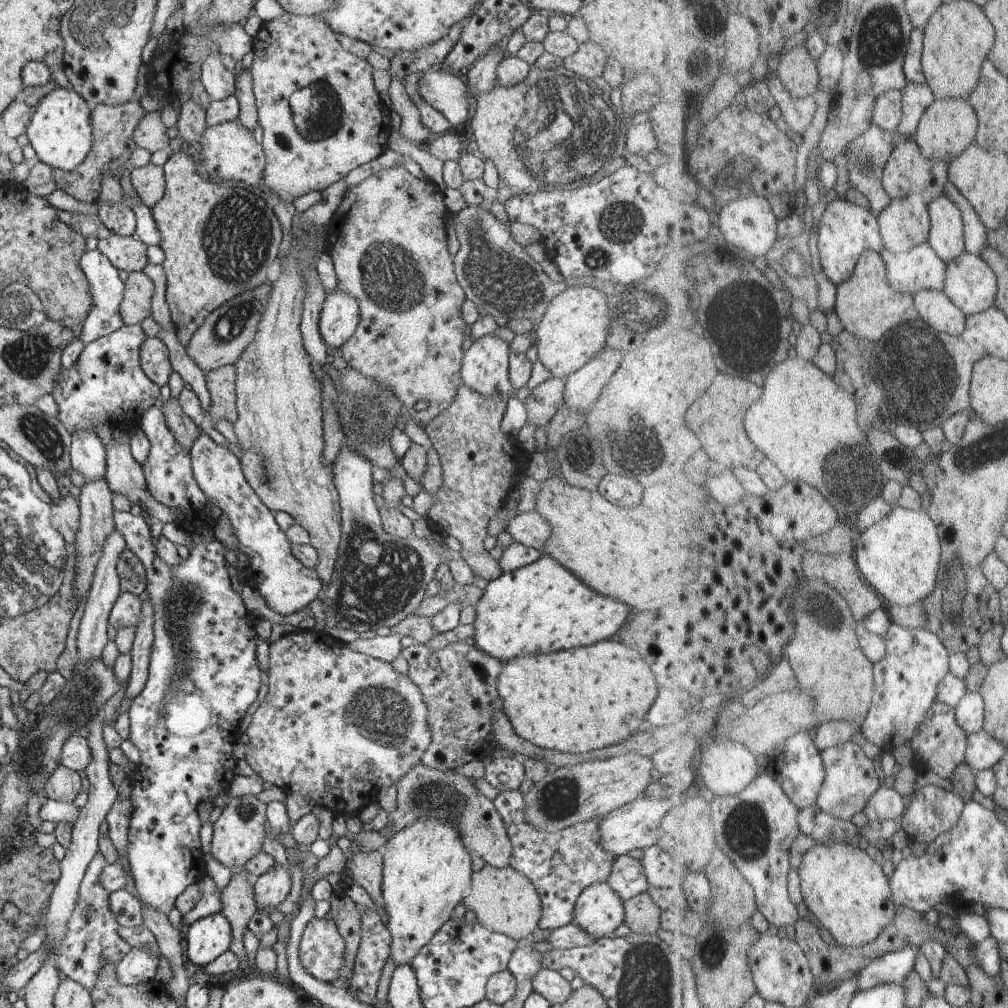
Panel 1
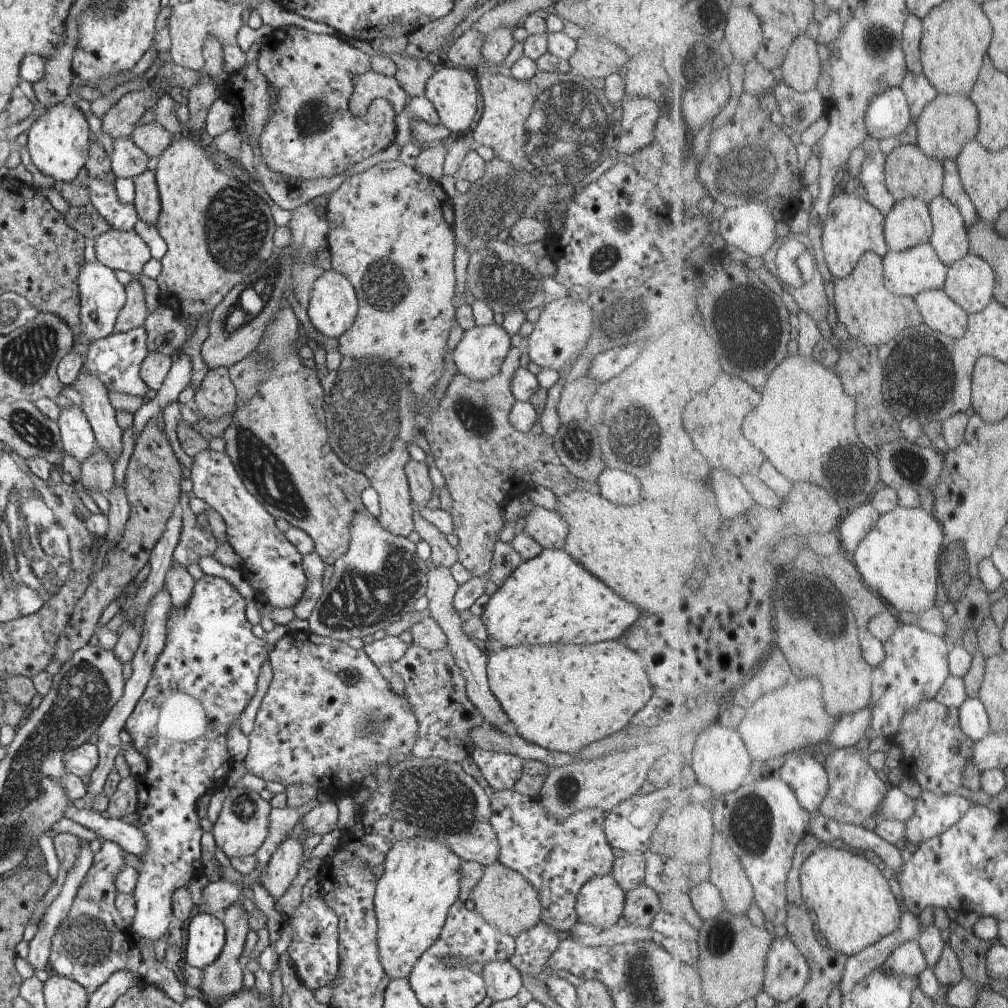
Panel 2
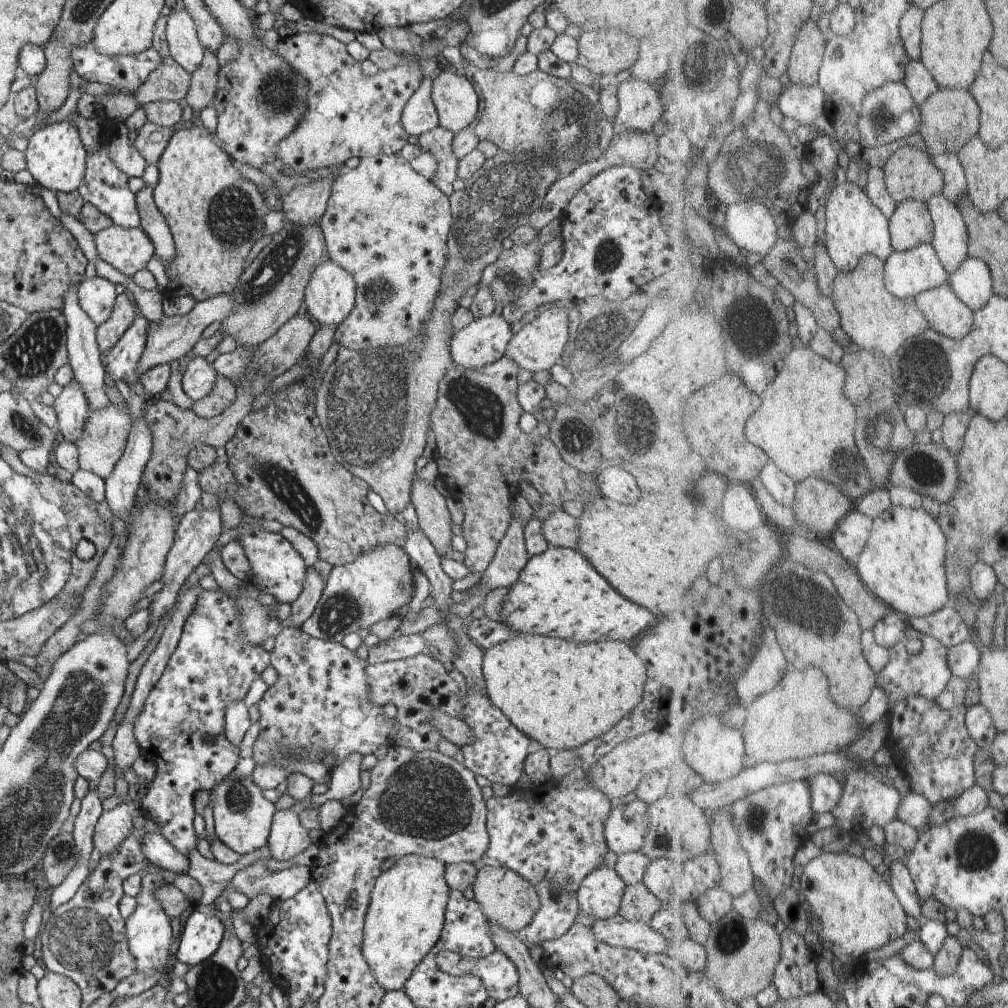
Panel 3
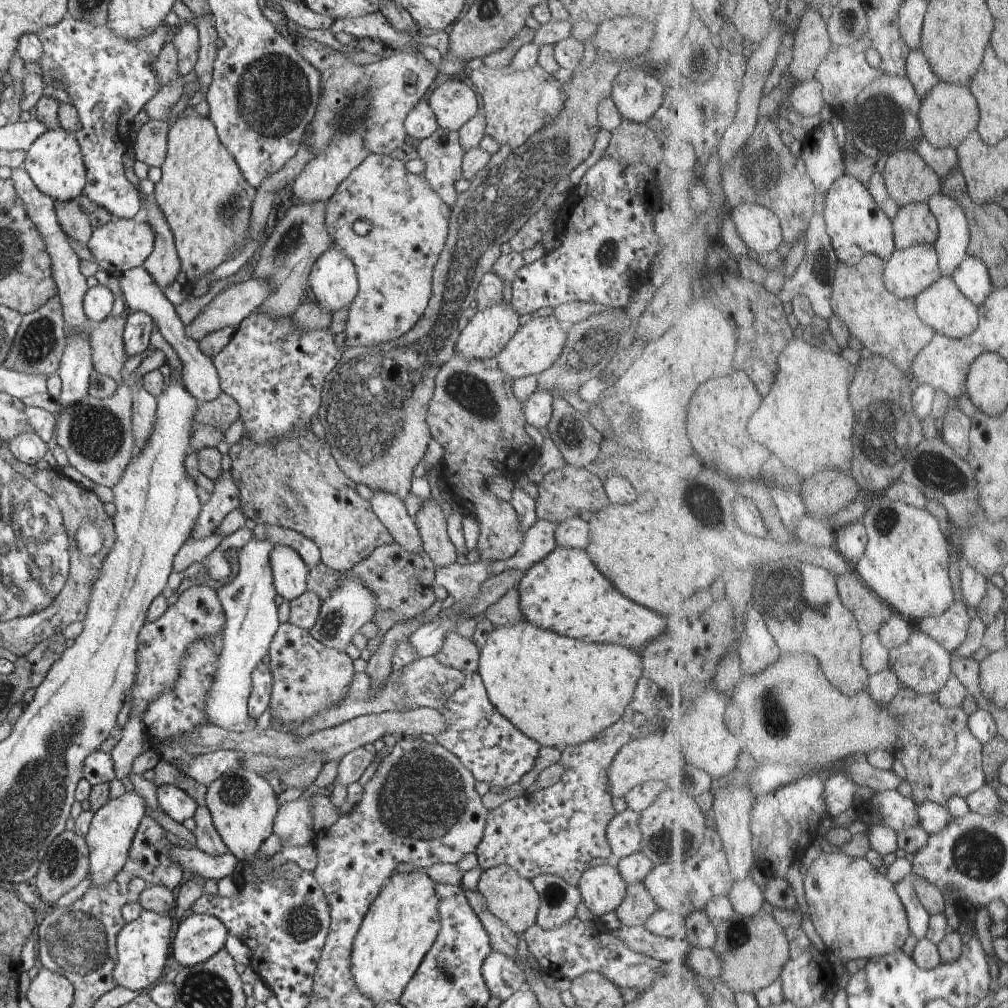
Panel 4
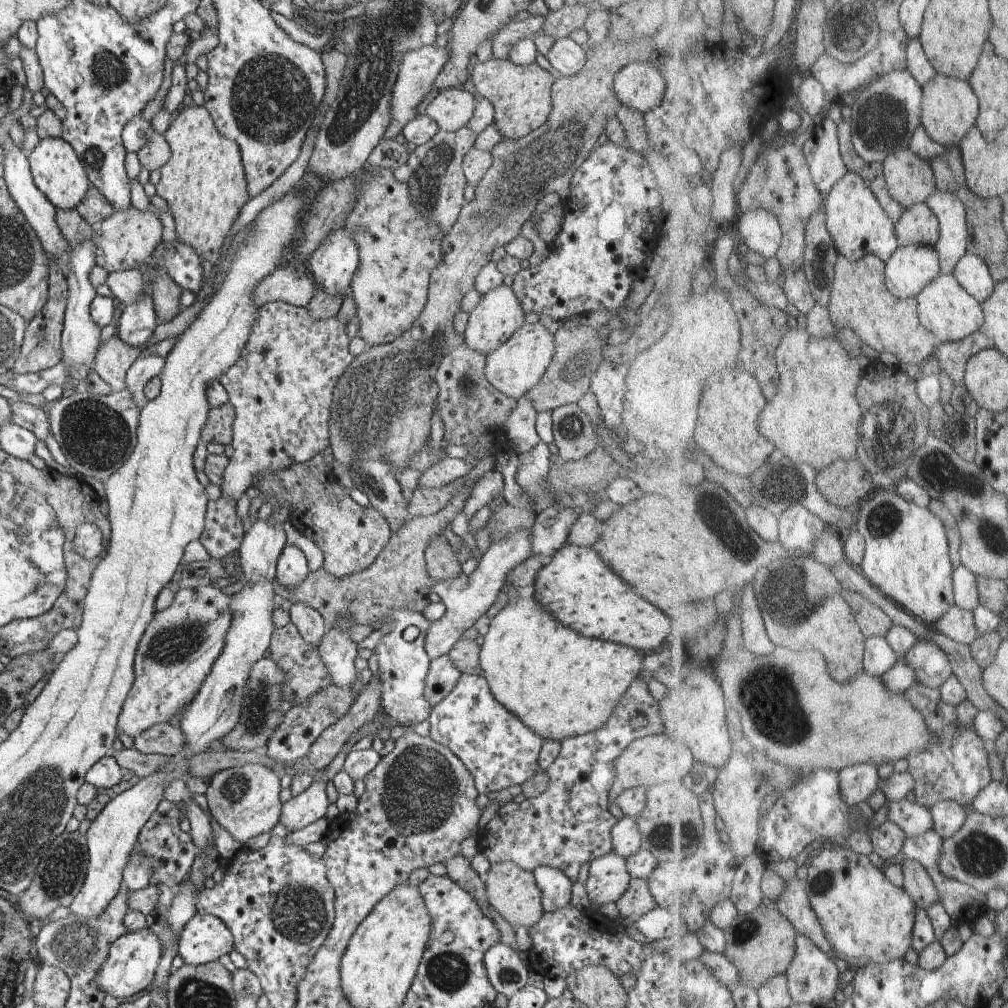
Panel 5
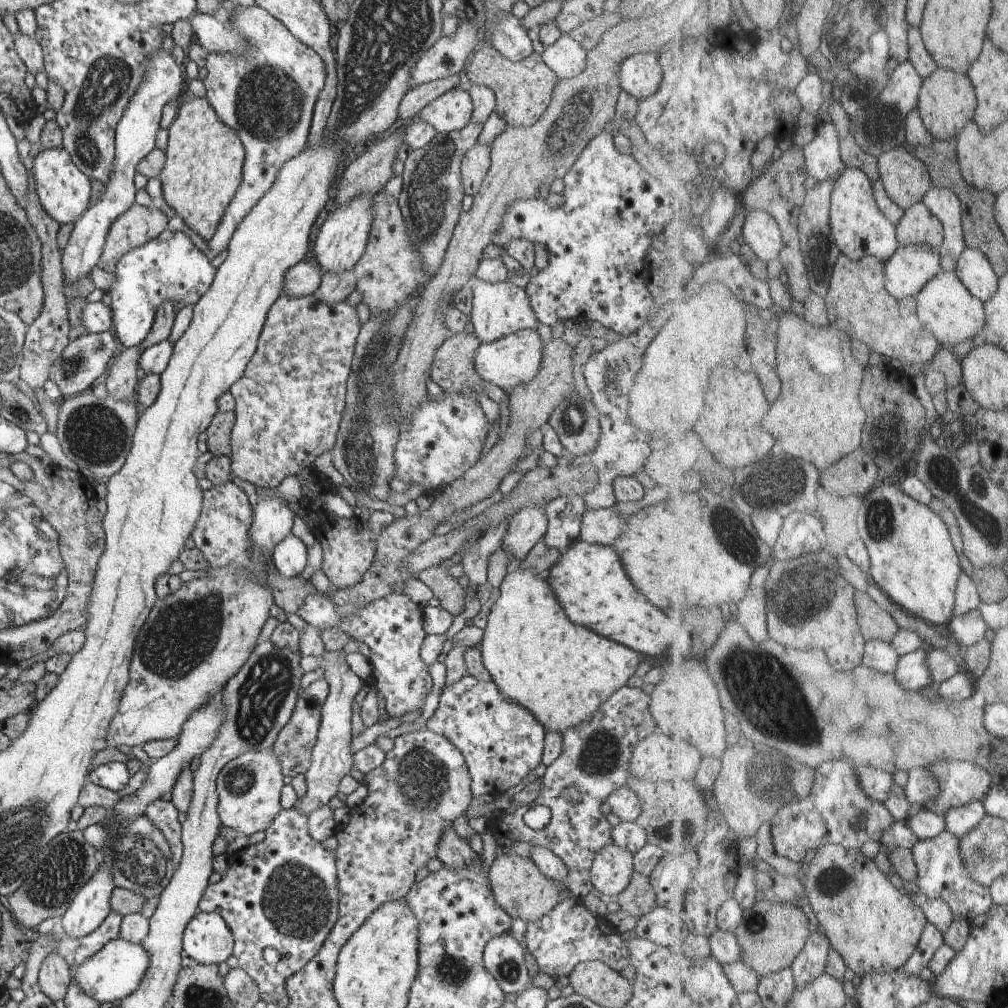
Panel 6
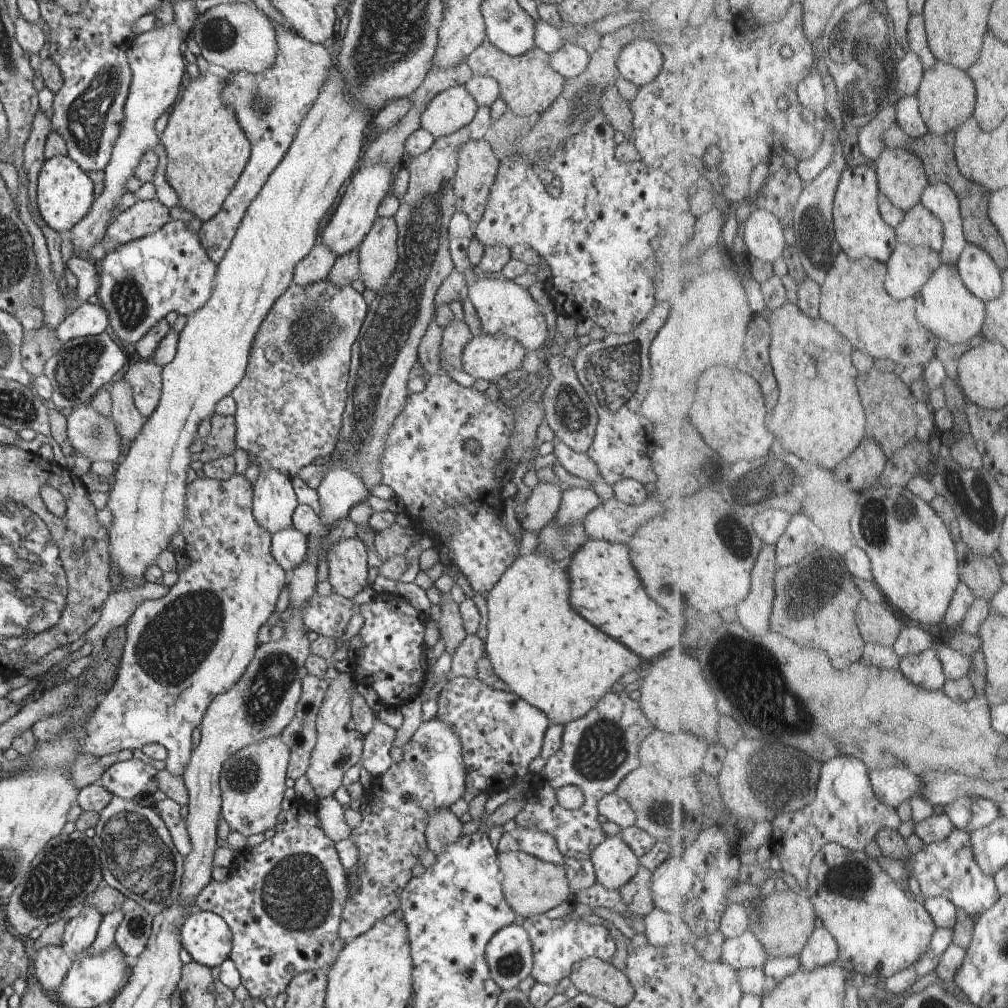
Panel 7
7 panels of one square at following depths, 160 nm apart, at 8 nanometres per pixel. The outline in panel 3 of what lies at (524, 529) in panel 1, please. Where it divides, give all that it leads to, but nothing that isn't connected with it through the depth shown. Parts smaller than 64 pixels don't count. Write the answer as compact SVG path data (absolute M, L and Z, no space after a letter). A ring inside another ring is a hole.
M557 509L541 525L542 534L549 545L576 550L580 536L578 518Z

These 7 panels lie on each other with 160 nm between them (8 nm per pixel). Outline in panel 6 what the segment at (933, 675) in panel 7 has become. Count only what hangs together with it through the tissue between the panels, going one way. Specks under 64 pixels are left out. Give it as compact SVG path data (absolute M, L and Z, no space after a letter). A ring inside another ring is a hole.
M926 650L904 655L902 657L899 669L897 670L897 679L902 686L911 691L920 691L924 687L936 685L930 665L928 664L929 653Z

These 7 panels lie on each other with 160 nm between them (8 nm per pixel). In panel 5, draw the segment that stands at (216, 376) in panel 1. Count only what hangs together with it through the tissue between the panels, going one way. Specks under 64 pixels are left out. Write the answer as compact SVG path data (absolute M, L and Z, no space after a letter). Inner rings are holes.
M228 400L224 404L211 407L208 411L208 418L202 429L202 442L218 442L225 446L231 444L233 439L232 423L235 417L234 407Z

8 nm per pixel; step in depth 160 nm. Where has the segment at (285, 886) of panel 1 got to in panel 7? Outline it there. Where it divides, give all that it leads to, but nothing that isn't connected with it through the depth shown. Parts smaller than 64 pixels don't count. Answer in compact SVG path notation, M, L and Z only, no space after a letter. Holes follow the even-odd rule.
M340 673L338 678L327 681L325 698L317 716L317 742L305 775L318 800L333 796L334 792L343 786L344 774L361 763L364 736L354 723L350 706L357 687L358 684L352 680L351 673Z

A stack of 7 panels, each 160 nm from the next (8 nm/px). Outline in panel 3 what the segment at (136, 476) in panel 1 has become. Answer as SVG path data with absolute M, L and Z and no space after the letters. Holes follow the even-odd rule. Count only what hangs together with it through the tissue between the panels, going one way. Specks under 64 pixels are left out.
M76 284L64 295L64 306L62 312L66 321L67 353L69 365L73 370L73 380L76 381L90 405L90 412L106 408L110 398L106 394L106 384L104 383L105 368L101 361L102 352L97 343L97 324L82 310L77 297Z

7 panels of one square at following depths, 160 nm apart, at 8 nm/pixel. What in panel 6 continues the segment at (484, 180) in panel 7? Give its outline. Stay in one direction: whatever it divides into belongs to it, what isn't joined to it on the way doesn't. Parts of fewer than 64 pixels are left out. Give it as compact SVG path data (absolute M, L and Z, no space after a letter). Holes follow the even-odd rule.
M476 143L464 153L461 160L461 175L465 194L474 196L490 170L490 146Z

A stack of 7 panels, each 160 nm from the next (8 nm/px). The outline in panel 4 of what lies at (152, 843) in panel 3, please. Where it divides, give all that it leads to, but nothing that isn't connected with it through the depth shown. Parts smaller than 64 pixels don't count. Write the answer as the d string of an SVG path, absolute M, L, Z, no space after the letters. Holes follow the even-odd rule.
M170 845L171 858L182 867L183 872L200 875L204 879L236 875L239 869L239 860L232 853L210 856L198 847L184 848Z

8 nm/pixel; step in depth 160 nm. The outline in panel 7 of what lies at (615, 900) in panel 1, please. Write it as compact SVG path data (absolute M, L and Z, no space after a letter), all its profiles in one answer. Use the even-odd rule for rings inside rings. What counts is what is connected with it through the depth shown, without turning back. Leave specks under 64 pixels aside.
M617 834L603 840L592 851L595 879L604 888L619 891L638 870L639 858Z

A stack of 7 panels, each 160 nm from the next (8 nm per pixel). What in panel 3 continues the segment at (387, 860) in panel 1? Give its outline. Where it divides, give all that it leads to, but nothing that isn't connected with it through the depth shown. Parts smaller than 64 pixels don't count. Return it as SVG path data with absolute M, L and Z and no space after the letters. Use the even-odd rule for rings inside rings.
M415 854L400 855L389 867L382 869L374 883L365 916L363 957L369 964L374 979L386 991L404 989L414 968L420 964L426 953L430 952L440 938L451 891L445 879L446 865L447 863L434 857Z

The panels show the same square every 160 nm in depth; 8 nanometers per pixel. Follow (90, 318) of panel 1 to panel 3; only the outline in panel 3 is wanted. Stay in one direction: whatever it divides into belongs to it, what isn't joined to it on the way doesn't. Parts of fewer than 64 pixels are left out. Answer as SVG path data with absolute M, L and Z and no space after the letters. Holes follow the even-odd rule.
M95 275L79 284L77 297L82 310L97 324L103 325L111 315L117 297L114 283Z

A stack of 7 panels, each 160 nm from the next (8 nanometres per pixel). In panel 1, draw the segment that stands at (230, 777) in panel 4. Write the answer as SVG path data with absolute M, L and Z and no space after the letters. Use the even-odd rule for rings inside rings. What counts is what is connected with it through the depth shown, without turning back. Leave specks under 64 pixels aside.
M246 795L231 798L227 807L223 810L218 820L213 824L213 837L210 843L210 852L212 856L230 870L240 870L253 857L262 851L262 843L269 831L264 828L266 822L266 803L256 798L256 795Z

